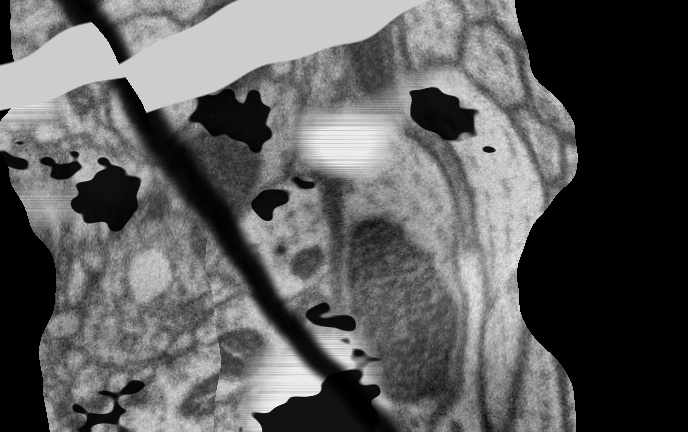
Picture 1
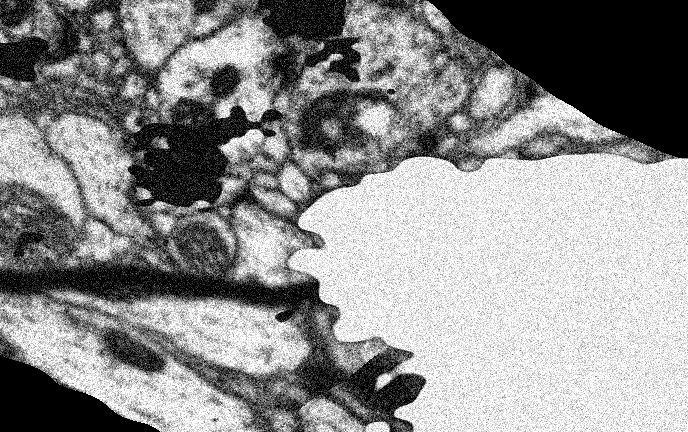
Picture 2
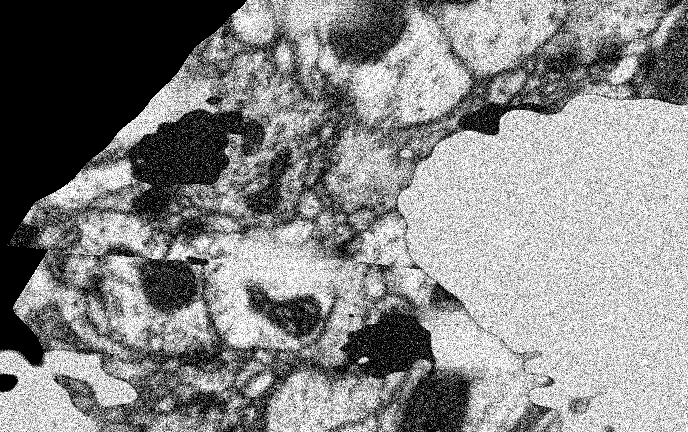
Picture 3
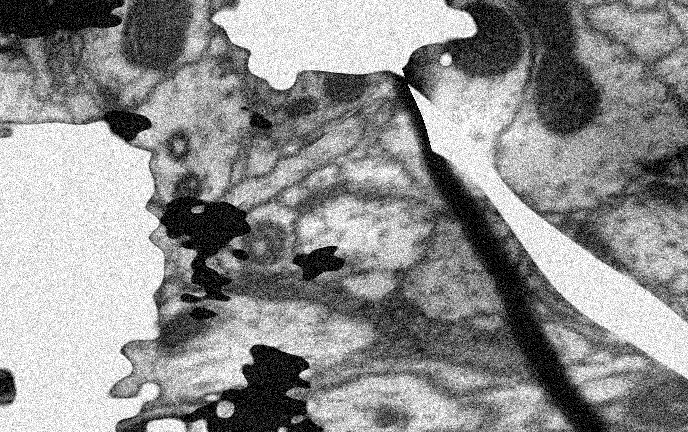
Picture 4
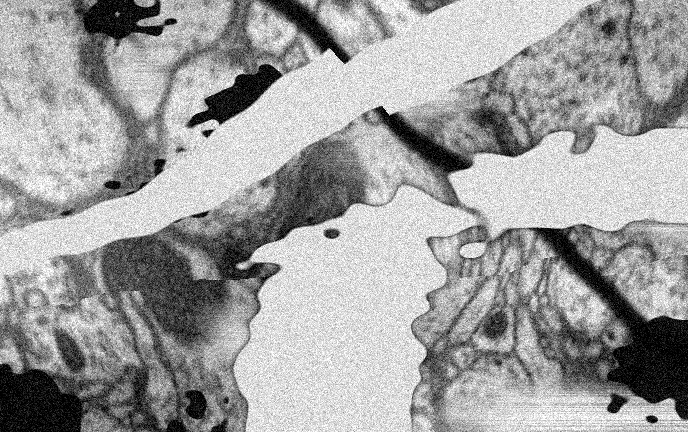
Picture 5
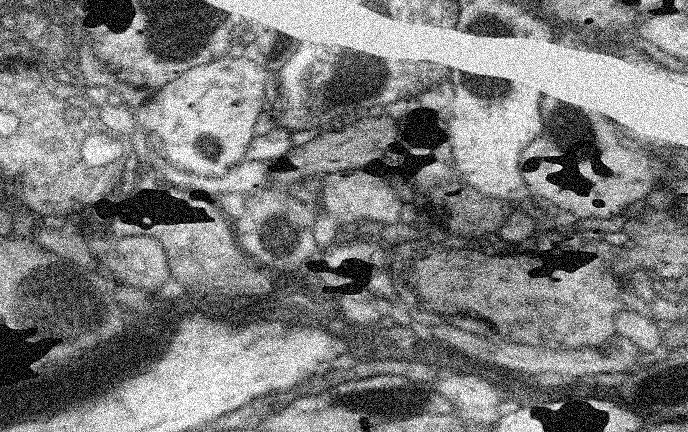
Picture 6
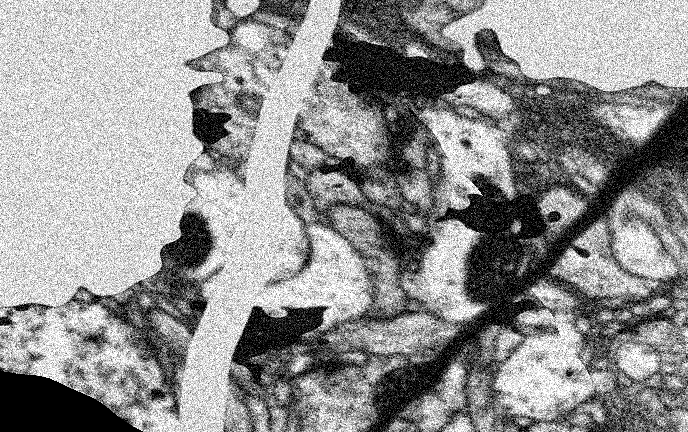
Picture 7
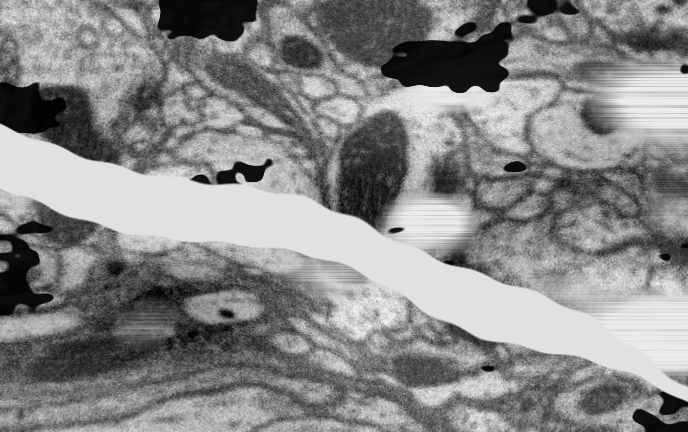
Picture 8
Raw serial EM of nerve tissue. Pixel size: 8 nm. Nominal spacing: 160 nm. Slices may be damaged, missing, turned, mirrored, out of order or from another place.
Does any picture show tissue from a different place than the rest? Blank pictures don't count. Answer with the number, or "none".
5

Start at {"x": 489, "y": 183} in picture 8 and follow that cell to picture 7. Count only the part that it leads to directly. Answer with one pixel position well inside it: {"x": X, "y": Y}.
{"x": 327, "y": 185}

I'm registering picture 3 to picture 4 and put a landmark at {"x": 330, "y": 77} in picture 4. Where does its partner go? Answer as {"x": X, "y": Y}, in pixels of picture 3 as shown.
{"x": 262, "y": 164}

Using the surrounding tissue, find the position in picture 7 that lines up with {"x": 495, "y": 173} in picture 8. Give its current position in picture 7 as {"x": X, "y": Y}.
{"x": 358, "y": 218}

